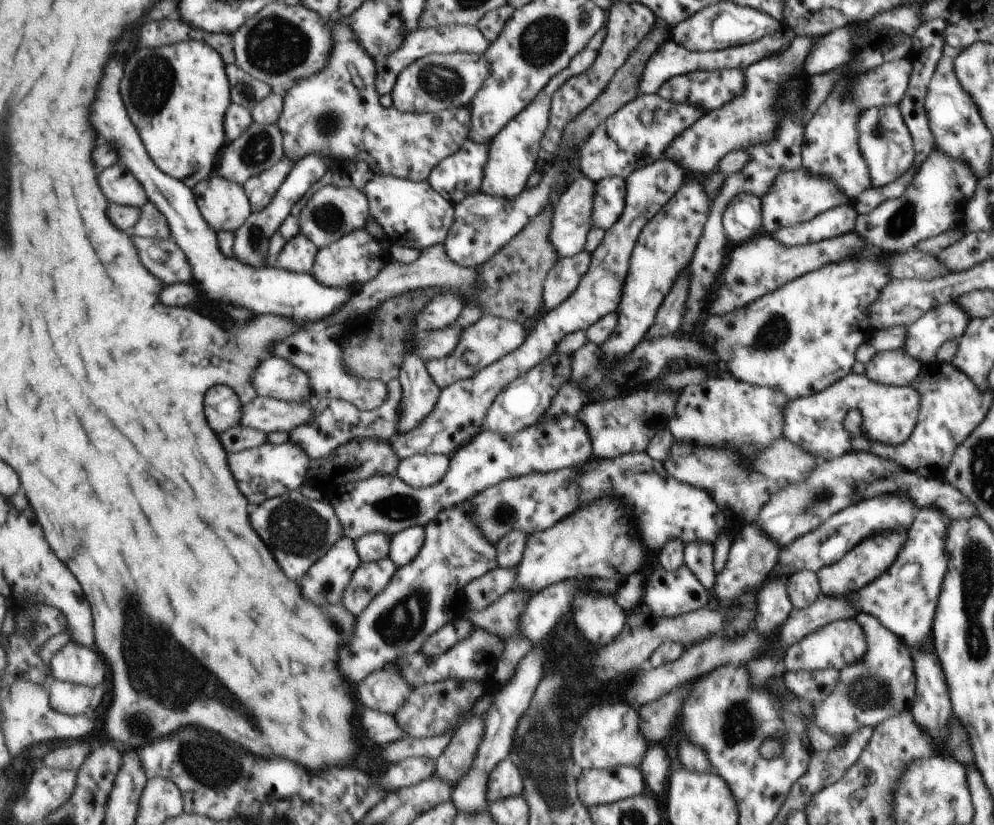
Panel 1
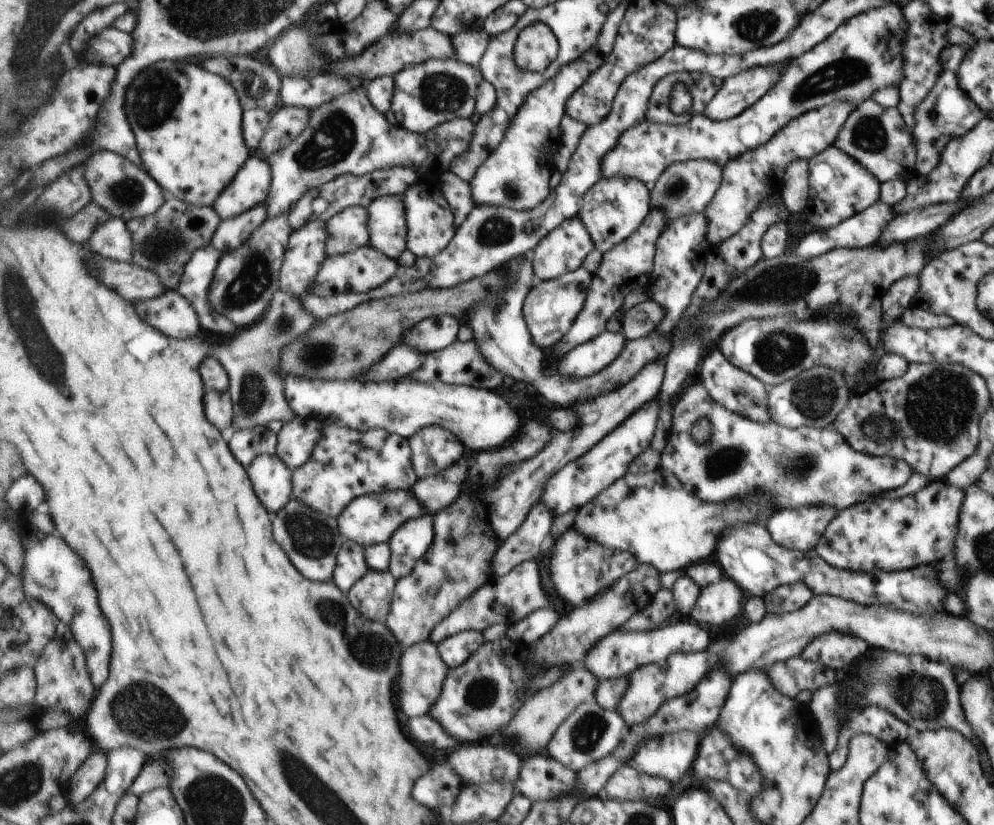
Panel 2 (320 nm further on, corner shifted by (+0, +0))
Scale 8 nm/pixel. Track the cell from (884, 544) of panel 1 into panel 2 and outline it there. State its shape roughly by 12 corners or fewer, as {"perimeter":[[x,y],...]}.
{"perimeter":[[943,480],[840,510],[813,550],[851,572],[951,556],[964,493]]}

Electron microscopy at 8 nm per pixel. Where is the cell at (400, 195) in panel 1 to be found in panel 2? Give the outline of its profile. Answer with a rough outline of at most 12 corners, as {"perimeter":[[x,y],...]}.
{"perimeter":[[408,188],[408,249],[433,258],[459,230],[442,189]]}

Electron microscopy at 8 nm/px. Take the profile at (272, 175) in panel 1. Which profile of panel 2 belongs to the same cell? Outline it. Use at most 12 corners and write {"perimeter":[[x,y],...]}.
{"perimeter":[[266,204],[223,219],[212,245],[222,254],[244,246],[268,219]]}

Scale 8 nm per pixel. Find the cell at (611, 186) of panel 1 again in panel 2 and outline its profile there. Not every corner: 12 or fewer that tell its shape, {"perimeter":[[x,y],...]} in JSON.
{"perimeter":[[603,177],[579,217],[601,253],[648,216],[650,187]]}

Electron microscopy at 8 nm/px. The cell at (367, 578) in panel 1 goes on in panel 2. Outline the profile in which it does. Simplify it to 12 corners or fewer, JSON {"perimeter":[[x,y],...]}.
{"perimeter":[[370,570],[347,595],[363,616],[386,622],[398,580]]}

